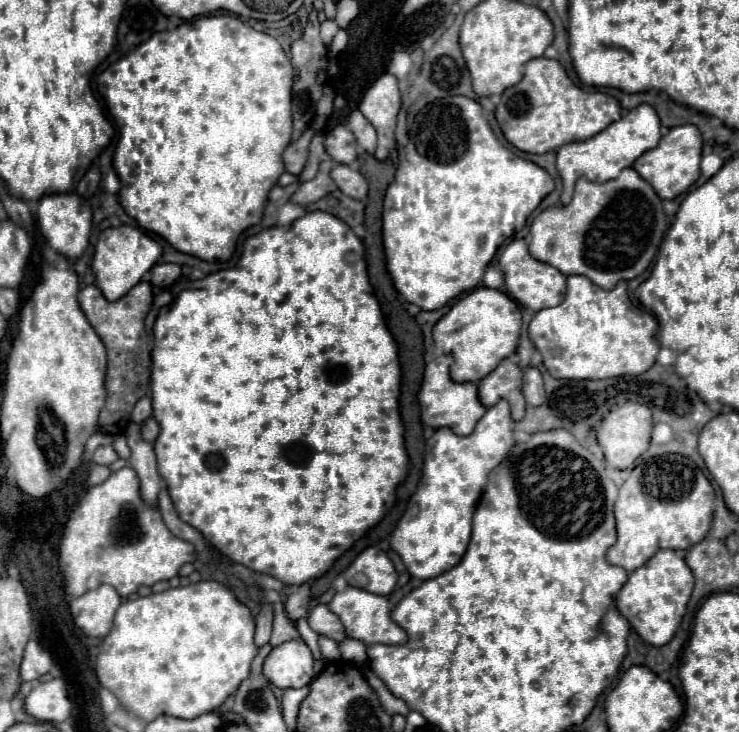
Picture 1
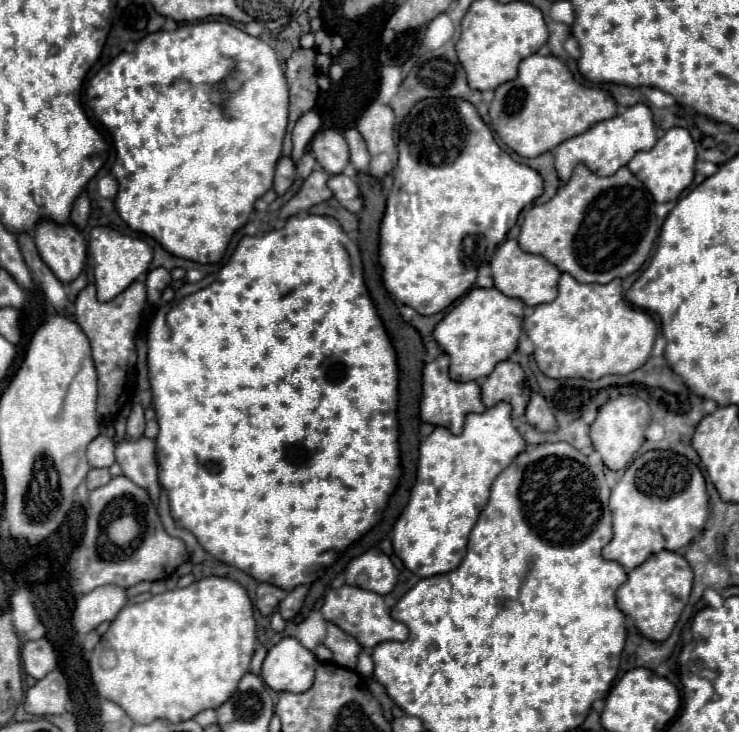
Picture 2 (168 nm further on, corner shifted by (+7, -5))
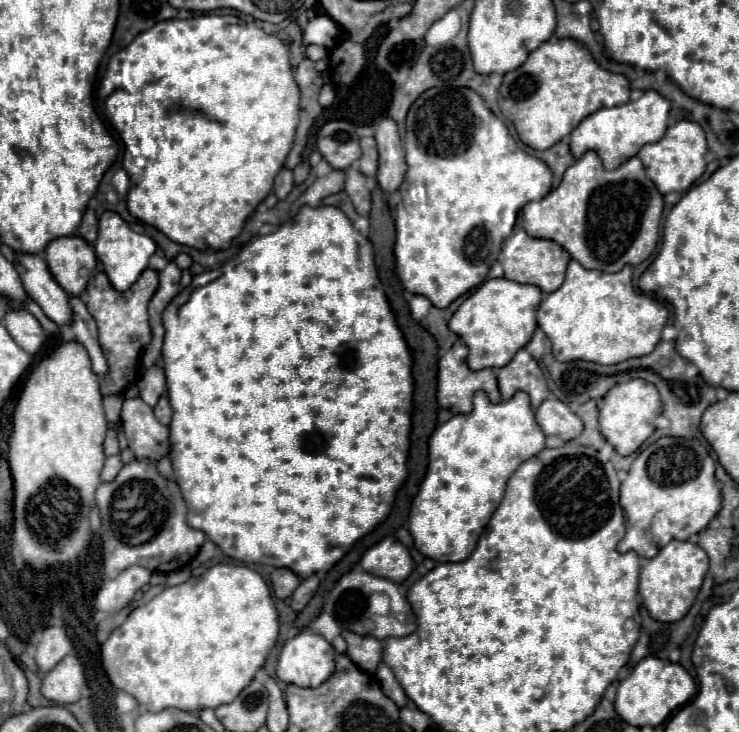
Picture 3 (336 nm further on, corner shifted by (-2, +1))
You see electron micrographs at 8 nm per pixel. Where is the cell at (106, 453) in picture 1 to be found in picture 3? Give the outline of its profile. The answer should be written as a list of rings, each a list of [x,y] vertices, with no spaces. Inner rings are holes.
[[[108,429],[108,433],[106,433],[104,451],[106,451],[106,455],[116,455],[116,453],[120,453],[120,449],[118,449],[118,435],[116,435],[114,429]]]

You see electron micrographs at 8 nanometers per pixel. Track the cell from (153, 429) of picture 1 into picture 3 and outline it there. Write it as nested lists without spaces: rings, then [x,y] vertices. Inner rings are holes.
[[[162,395],[162,397],[160,397],[158,405],[154,407],[154,415],[156,415],[156,417],[158,417],[158,421],[162,421],[164,425],[168,425],[168,423],[170,423],[172,409],[170,409],[170,405],[168,405],[168,397],[166,397],[166,395]]]

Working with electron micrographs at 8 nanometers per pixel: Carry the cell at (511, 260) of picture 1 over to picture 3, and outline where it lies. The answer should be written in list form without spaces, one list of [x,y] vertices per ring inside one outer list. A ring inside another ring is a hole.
[[[518,229],[512,237],[504,241],[498,261],[502,261],[506,279],[516,281],[516,283],[530,283],[530,285],[540,287],[544,293],[552,293],[562,285],[570,257],[558,243],[548,241],[548,239],[530,237],[524,229]]]

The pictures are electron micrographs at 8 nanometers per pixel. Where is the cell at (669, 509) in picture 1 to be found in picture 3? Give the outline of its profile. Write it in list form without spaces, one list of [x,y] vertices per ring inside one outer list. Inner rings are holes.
[[[662,437],[640,451],[628,471],[628,479],[622,481],[620,505],[626,515],[626,535],[618,543],[618,551],[636,551],[640,557],[654,557],[672,539],[688,541],[692,535],[706,529],[710,519],[718,515],[720,501],[720,485],[714,477],[714,459],[710,457],[708,449],[698,439]]]

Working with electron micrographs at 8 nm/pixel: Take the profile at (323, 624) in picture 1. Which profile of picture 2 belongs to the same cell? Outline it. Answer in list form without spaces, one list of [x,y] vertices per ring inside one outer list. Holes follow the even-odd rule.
[[[327,623],[327,635],[323,639],[323,645],[333,651],[333,663],[355,669],[361,647],[351,635],[341,631],[335,623]]]

